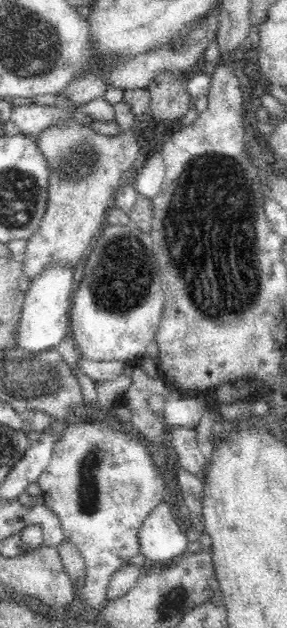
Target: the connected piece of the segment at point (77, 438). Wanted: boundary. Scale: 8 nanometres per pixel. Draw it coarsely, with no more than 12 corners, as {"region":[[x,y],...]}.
{"region":[[67,425],[36,481],[100,611],[165,479],[133,431]]}

